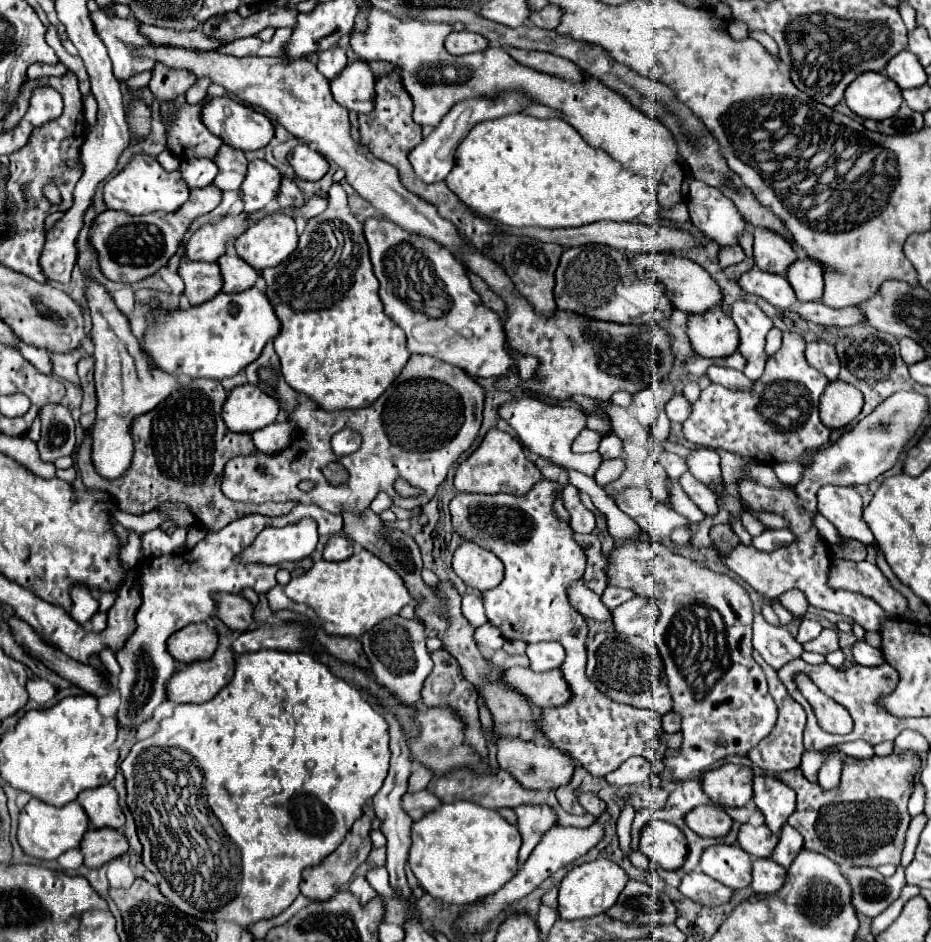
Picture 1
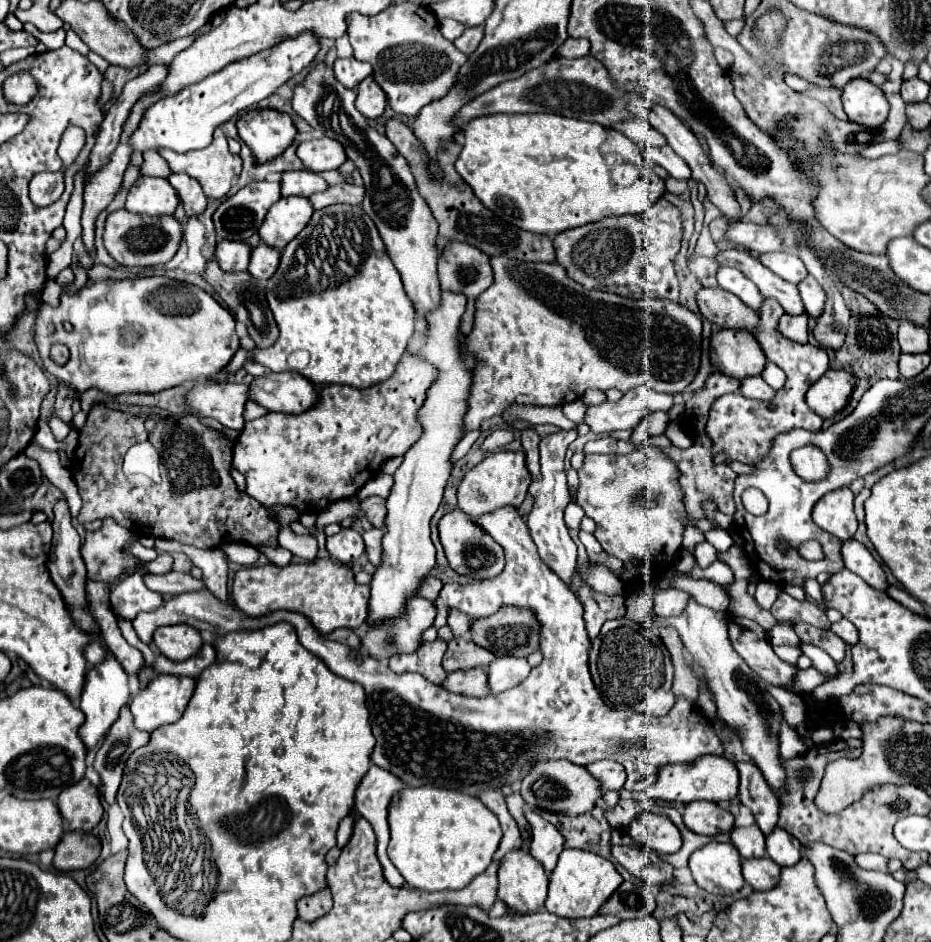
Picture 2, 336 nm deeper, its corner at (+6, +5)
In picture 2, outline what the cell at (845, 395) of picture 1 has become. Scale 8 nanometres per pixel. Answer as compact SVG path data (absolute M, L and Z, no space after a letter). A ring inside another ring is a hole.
M828 369L806 393L806 403L822 417L830 419L844 409L854 387L854 377L842 369Z

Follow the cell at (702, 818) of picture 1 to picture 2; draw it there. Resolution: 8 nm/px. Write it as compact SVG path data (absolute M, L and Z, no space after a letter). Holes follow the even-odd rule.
M694 801L684 809L684 825L698 835L730 833L734 827L734 815L710 801Z

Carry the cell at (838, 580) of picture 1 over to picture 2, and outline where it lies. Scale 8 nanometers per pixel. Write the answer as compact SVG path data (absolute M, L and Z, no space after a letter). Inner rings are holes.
M856 539L844 541L842 557L844 557L846 569L850 569L858 577L862 577L870 587L874 587L878 591L886 591L886 587L888 587L886 573L884 573L882 565L878 563L878 559L862 543L858 543Z

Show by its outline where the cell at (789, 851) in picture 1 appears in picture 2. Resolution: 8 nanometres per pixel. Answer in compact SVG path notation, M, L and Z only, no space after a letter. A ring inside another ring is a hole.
M776 827L766 837L766 853L780 867L790 867L802 859L802 845L794 835Z

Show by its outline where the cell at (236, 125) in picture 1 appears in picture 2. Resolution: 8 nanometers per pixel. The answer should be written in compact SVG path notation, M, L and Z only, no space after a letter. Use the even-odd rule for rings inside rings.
M256 109L238 119L238 133L252 155L264 163L282 155L298 131L290 115L274 109Z

